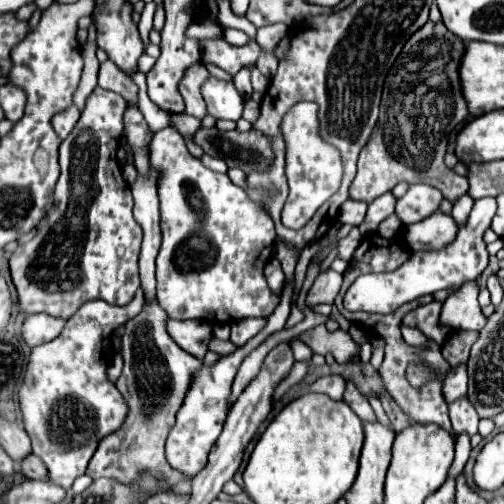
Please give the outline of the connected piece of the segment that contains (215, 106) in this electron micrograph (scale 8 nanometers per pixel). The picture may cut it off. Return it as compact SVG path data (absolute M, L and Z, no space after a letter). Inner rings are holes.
M209 76L205 84L201 84L203 100L207 102L207 112L221 120L239 120L243 114L243 96L237 92L233 80L225 82L215 76Z

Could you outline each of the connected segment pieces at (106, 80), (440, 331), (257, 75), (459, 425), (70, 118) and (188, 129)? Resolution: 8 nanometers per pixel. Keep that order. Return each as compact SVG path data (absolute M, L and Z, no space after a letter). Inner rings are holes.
M111 60L101 64L98 71L98 86L121 94L129 104L137 104L138 102L138 87Z
M431 302L431 304L427 304L427 306L415 308L413 312L407 312L407 314L403 316L403 324L419 328L425 336L429 336L429 338L433 338L437 344L441 344L451 330L439 326L439 312L441 312L441 304L439 304L439 302Z
M253 68L253 72L251 72L251 82L253 82L253 90L261 92L261 94L267 90L267 84L269 84L269 80L257 68Z
M461 398L461 400L453 402L453 404L449 404L449 416L451 416L453 430L457 434L463 434L463 432L467 432L469 436L477 434L479 416L477 416L477 412L473 410L473 406L469 404L467 398Z
M71 106L69 110L65 110L65 112L61 112L61 114L57 114L57 116L53 118L53 122L51 122L51 124L53 124L53 130L57 132L57 136L59 136L61 140L65 140L65 138L73 132L79 116L81 116L81 112L77 110L77 106Z
M171 114L171 124L173 124L173 126L177 124L177 128L187 136L187 134L195 132L201 122L199 122L197 118L193 118L193 116L189 118L189 114Z

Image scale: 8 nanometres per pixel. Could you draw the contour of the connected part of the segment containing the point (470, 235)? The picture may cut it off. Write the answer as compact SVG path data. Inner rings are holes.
M479 198L475 200L475 206L467 218L465 224L459 224L457 236L451 244L439 250L421 250L421 252L411 252L409 260L399 266L393 272L383 272L383 274L363 274L359 276L351 288L347 290L343 302L347 310L363 310L363 312L379 312L379 314L389 314L395 308L425 296L425 294L435 294L439 290L451 290L457 292L461 284L469 280L477 280L487 267L489 262L489 252L487 244L483 242L485 230L491 226L491 220L495 216L497 204L495 198Z

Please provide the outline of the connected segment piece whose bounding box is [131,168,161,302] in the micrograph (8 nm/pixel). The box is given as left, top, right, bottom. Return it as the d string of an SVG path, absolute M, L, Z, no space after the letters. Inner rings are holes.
M151 168L149 178L137 178L131 186L135 208L133 216L137 224L143 228L143 244L139 254L139 276L141 288L145 292L145 300L155 300L155 258L161 246L161 230L159 230L159 200L157 200L157 178L159 174Z

